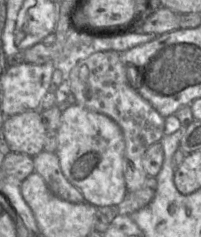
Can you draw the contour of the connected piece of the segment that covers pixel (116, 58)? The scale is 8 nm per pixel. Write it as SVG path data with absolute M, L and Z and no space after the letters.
M102 51L91 54L69 69L68 78L76 104L108 116L121 128L125 141L126 187L128 192L140 189L148 177L142 164L144 153L164 136L165 118L130 86L119 52Z

